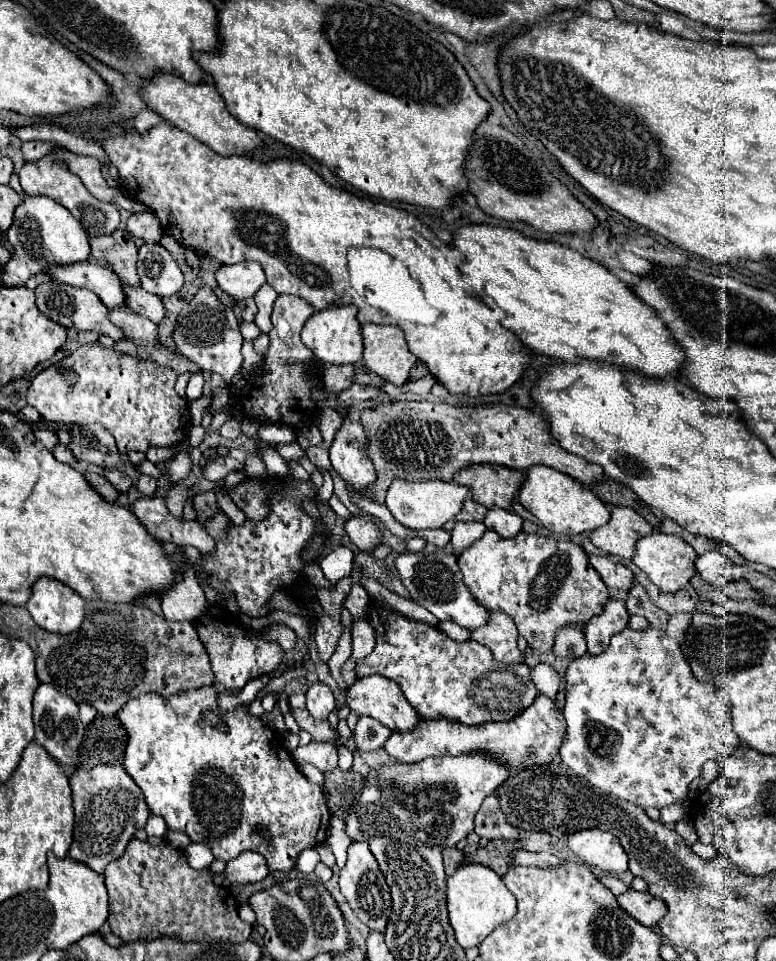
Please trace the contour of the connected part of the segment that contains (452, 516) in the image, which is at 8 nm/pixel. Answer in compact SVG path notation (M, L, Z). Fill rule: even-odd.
M396 480L390 484L386 494L386 506L392 512L392 516L404 524L406 528L424 530L424 528L442 528L446 522L456 520L456 516L462 512L464 500L470 494L468 486L460 486L456 482L440 482L440 480L428 480L428 482L404 482Z

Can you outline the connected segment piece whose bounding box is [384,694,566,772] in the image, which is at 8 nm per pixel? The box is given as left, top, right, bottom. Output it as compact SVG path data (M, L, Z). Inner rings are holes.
M540 694L534 704L520 716L508 722L486 722L480 726L464 726L448 720L420 720L410 732L392 732L386 740L384 750L402 764L422 762L430 756L460 756L482 752L492 756L496 762L506 764L510 772L520 772L532 766L544 766L560 756L560 744L566 734L562 710L554 698Z

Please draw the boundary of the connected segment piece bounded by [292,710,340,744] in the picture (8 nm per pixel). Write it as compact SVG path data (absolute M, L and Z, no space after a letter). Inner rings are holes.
M292 710L292 714L294 714L296 722L300 724L300 728L306 730L306 732L310 732L314 740L328 740L328 742L338 744L340 734L338 734L336 728L330 726L328 720L316 720L316 718L310 716L308 710L302 710L302 712L300 710Z

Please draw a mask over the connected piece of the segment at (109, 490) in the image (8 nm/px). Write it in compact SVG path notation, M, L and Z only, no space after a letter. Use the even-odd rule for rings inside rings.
M84 472L84 478L88 480L88 484L90 484L96 492L100 492L100 496L102 496L106 502L114 504L114 502L118 500L118 492L112 488L112 484L110 484L102 474L96 474L96 472Z

